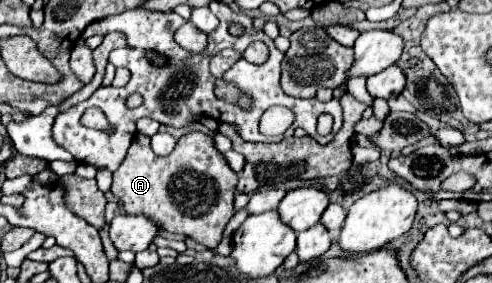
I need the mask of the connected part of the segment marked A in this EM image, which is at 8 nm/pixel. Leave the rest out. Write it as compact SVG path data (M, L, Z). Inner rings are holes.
M202 132L184 134L168 156L156 156L150 148L150 140L144 134L136 134L122 166L112 174L110 192L122 202L128 214L146 214L154 222L158 222L162 230L188 236L214 250L220 244L224 228L234 214L232 202L234 202L234 192L236 192L236 182L238 182L236 172L228 166L224 156L214 148L212 136L206 136Z

